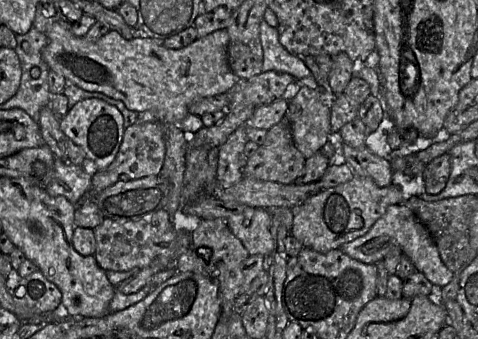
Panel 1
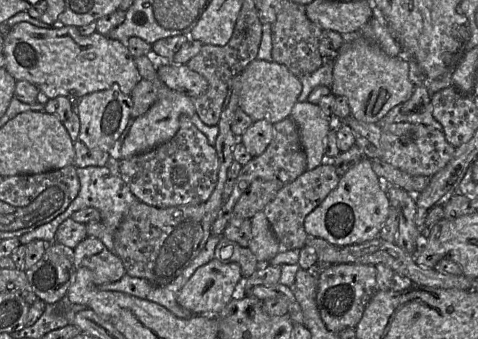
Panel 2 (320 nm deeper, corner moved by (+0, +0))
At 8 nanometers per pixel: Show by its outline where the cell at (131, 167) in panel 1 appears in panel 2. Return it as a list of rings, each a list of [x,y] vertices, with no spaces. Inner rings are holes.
[[[182,115],[179,130],[171,140],[150,151],[121,159],[119,167],[121,178],[141,202],[170,208],[206,202],[218,181],[219,159],[207,137],[189,117]]]

